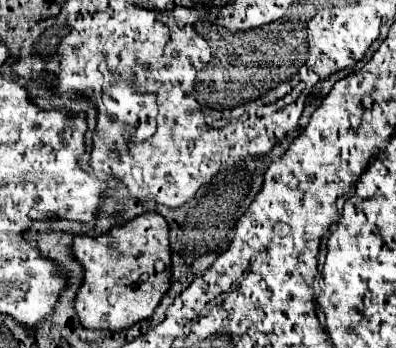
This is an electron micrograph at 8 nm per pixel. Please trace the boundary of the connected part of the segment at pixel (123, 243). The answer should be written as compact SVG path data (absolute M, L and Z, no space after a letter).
M155 211L139 215L95 239L79 235L73 241L73 251L85 267L85 279L77 293L75 309L87 329L121 331L137 321L149 319L171 287L169 225Z

